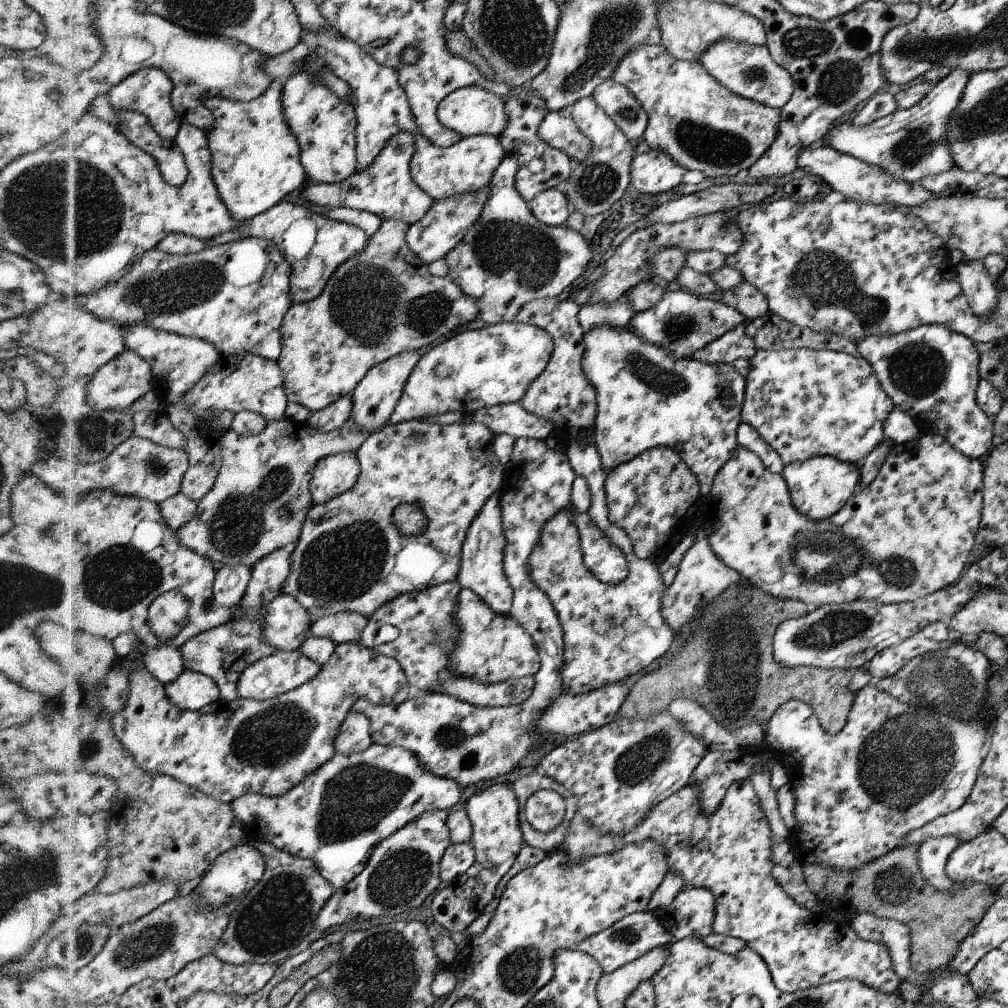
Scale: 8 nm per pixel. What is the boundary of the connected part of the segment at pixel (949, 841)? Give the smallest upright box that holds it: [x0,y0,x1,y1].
[918,835,960,891]

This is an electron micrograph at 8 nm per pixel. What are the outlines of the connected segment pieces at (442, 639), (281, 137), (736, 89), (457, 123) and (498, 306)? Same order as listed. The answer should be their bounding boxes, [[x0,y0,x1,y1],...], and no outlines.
[[359,580,535,707],[205,82,309,223],[697,38,794,109],[436,85,507,138],[445,155,593,324]]

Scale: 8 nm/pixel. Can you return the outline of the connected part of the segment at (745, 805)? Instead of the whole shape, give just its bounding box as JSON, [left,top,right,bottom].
[553,778,901,994]

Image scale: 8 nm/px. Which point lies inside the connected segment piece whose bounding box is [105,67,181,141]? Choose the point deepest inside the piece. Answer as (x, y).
(149, 91)

